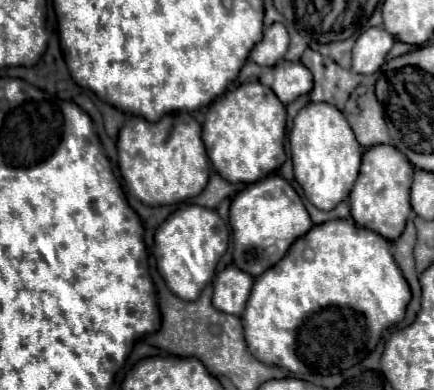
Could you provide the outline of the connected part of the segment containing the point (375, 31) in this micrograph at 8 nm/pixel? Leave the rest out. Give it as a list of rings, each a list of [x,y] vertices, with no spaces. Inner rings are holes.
[[[381,26],[367,28],[353,46],[353,72],[359,74],[373,74],[383,62],[395,38],[385,32]]]

